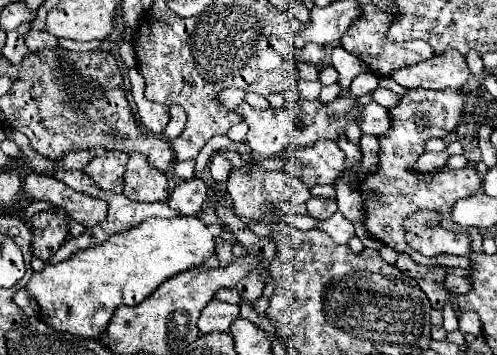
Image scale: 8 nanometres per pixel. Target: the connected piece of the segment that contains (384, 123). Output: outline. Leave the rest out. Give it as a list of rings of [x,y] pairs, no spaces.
[[[369,103],[363,107],[361,111],[361,131],[367,135],[383,135],[387,133],[387,129],[391,127],[391,119],[387,117],[387,109],[377,105],[377,103]]]

